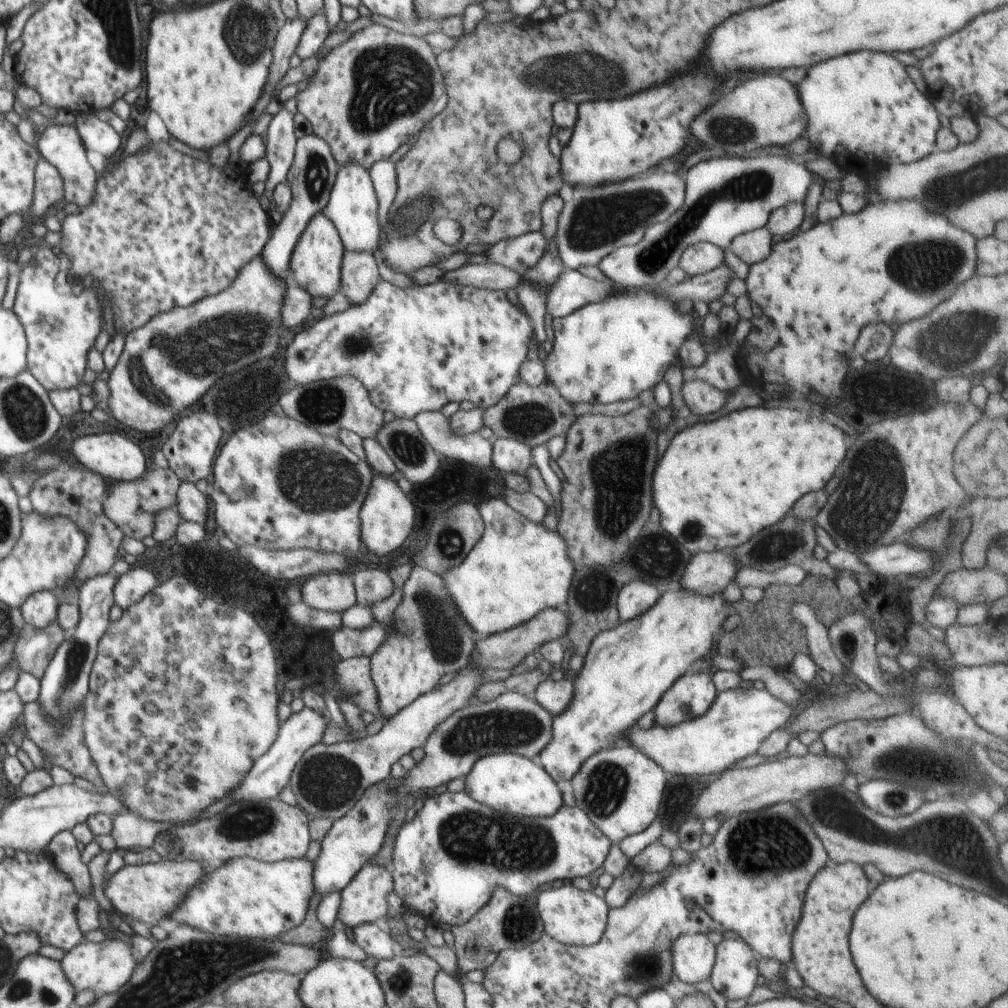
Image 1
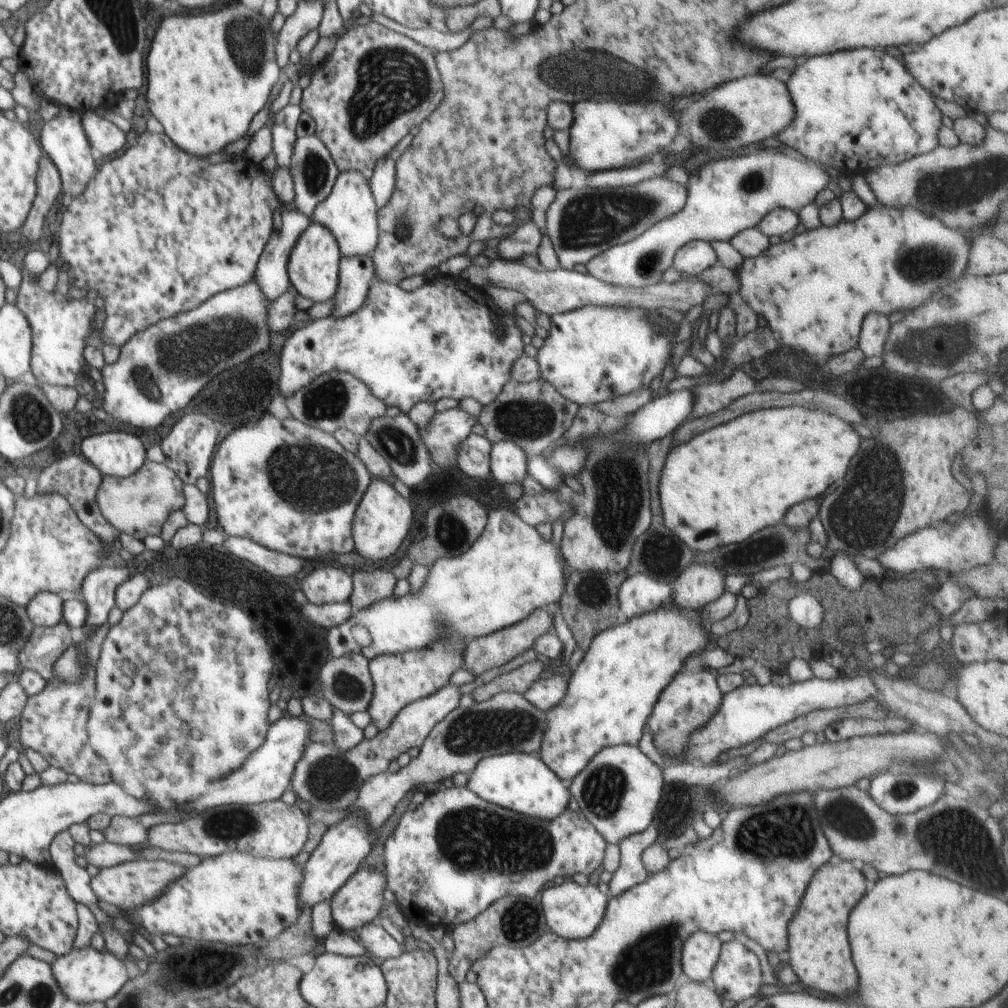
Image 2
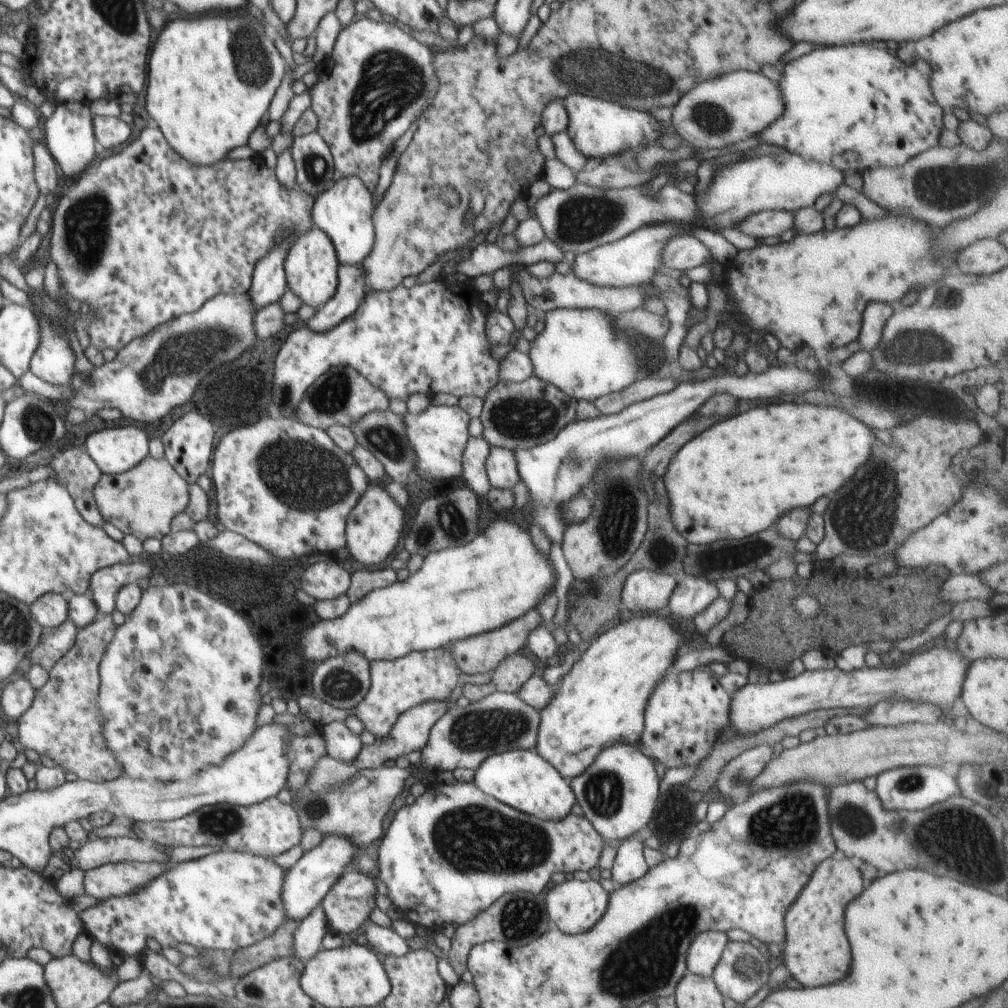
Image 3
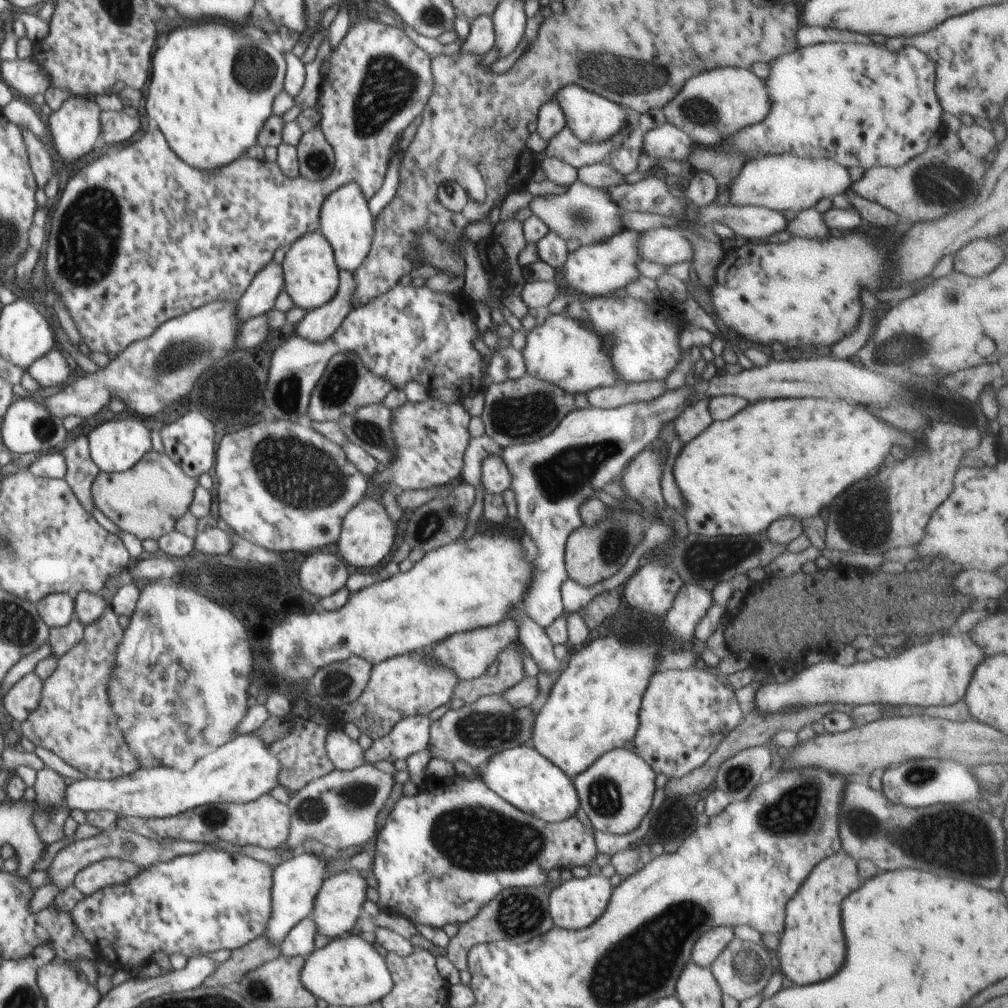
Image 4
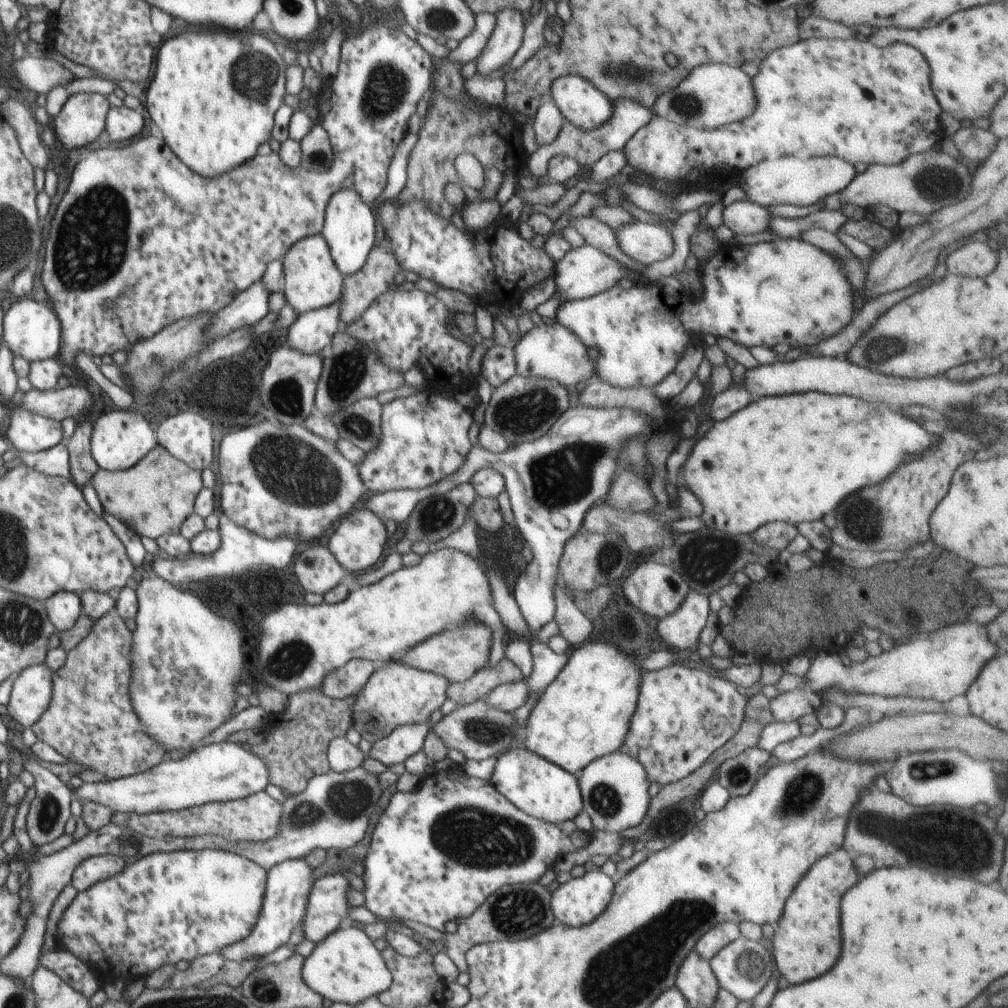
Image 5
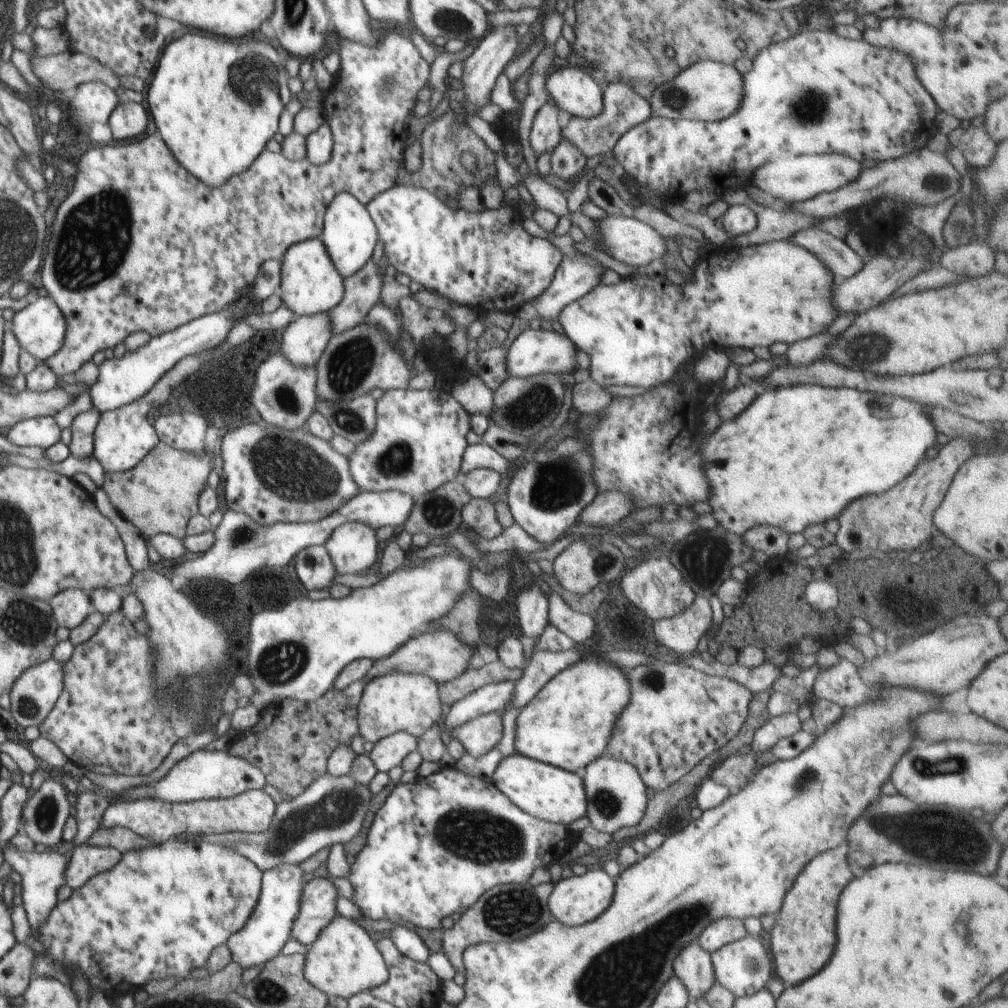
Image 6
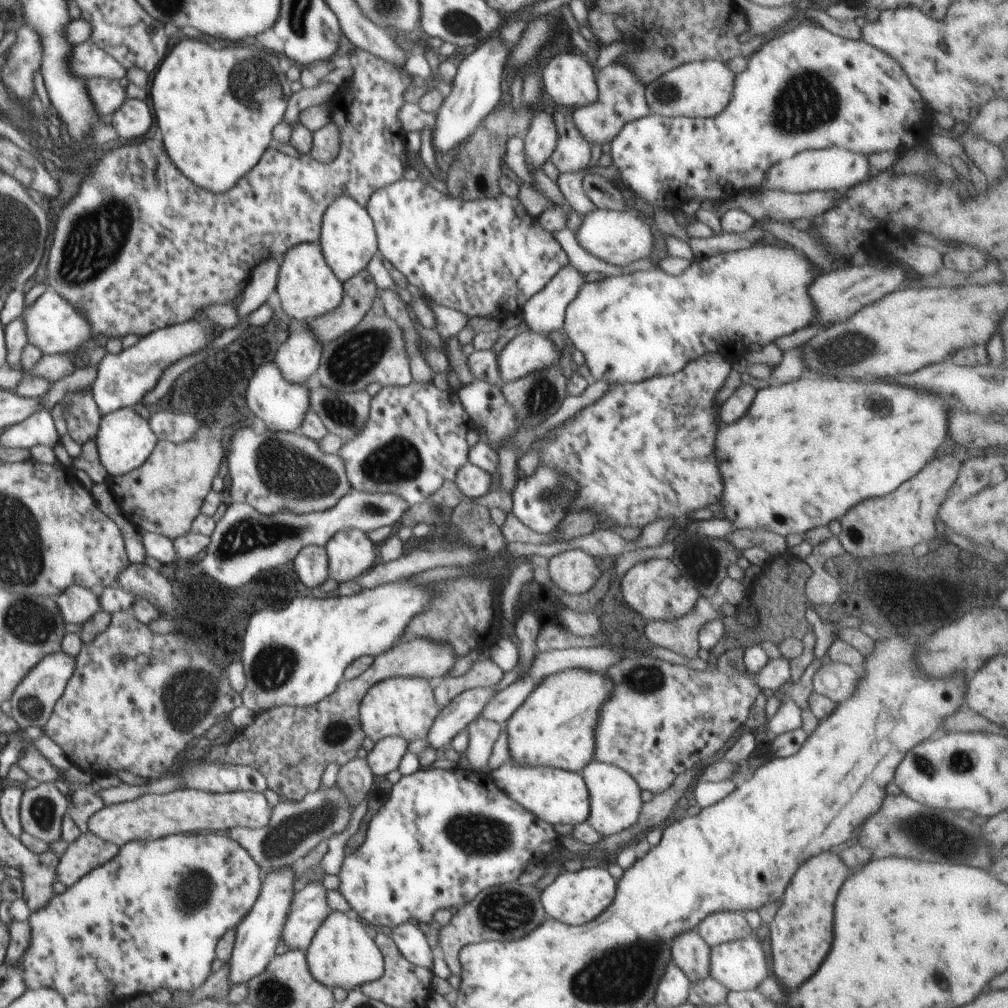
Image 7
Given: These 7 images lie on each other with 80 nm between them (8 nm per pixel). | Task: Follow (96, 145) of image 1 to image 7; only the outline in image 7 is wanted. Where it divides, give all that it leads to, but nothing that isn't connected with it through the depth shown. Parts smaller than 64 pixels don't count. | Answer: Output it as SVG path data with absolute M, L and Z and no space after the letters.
M126 98L113 112L112 126L120 140L134 140L144 136L152 126L152 112L145 101Z

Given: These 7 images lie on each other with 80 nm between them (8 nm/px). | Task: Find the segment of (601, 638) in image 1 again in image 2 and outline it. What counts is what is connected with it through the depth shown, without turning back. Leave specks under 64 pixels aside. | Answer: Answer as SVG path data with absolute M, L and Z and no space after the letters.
M668 601L656 610L631 619L621 619L614 628L600 631L591 640L582 662L573 670L566 696L546 713L547 729L538 752L541 761L560 780L572 780L603 748L619 744L638 745L642 728L647 723L660 693L679 674L688 657L705 650L709 640L705 629L709 630L709 627L703 626L702 620L694 619L690 609L672 605Z

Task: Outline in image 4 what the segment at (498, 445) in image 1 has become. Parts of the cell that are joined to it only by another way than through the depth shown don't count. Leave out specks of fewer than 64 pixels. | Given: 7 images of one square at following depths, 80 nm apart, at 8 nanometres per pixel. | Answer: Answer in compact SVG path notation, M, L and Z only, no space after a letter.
M500 454L487 456L483 460L481 469L479 486L483 488L484 494L502 495L507 488L511 488L513 476Z

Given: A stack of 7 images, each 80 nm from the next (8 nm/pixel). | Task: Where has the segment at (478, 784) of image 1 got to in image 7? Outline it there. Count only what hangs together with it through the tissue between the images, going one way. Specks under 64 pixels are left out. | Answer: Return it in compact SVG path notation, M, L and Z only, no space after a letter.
M510 758L489 776L522 808L552 826L583 823L588 818L589 792L581 773L556 767L520 765Z

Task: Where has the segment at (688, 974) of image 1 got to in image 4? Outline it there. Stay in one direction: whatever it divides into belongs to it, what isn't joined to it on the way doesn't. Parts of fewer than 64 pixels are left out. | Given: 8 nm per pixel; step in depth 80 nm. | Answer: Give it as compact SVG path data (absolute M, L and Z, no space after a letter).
M716 927L706 931L695 942L691 952L691 960L695 965L710 968L718 955L734 939L733 929L730 927Z

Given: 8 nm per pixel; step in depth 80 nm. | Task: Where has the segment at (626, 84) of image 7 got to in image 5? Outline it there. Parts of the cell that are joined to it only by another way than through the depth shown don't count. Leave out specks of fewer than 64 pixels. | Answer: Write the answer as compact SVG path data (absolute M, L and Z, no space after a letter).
M622 99L617 103L613 102L613 105L612 118L600 128L591 131L581 131L572 123L566 121L554 142L540 145L533 153L529 154L529 159L525 166L529 167L530 174L537 178L546 176L549 169L549 160L555 156L573 158L579 165L587 164L591 166L608 152L623 150L628 140L652 119L652 110L648 110L633 100Z

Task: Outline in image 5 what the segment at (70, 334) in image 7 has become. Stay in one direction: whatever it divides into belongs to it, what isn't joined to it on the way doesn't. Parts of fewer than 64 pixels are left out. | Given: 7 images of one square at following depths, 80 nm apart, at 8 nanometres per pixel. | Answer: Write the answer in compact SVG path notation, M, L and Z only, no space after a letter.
M20 297L12 302L3 316L2 343L7 344L15 357L22 357L26 362L49 359L58 355L61 348L61 322L47 303L32 297Z

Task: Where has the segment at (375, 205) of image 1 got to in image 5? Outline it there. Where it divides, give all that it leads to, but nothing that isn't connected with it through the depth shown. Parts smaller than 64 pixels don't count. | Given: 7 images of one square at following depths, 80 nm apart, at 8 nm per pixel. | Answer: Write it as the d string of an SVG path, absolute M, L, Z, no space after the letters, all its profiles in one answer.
M346 188L335 192L328 201L323 217L323 229L321 235L324 237L331 257L336 263L338 270L348 276L358 272L366 262L376 240L376 222L373 210L367 205L354 188Z

